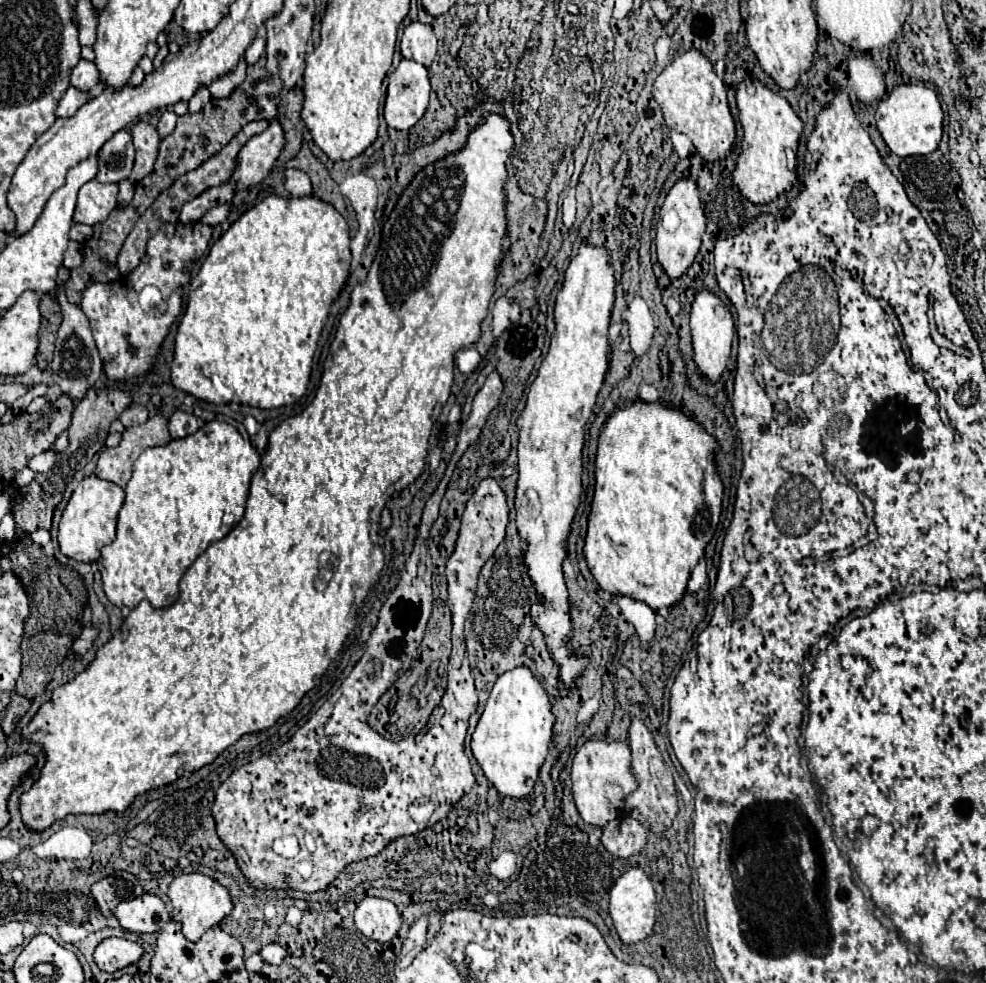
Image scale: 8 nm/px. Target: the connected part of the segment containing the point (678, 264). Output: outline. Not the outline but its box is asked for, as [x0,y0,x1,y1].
[656,177,706,279]

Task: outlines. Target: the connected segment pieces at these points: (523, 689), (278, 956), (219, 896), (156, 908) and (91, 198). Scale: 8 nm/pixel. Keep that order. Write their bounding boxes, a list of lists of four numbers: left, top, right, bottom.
[[470,667,556,799],[260,943,286,965],[168,873,234,943],[114,893,170,935],[74,179,118,225]]

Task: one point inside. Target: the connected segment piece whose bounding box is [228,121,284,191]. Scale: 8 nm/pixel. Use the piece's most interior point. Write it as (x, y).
(257, 157)

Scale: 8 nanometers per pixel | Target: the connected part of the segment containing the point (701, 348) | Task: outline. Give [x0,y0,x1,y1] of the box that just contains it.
[690,289,734,381]

